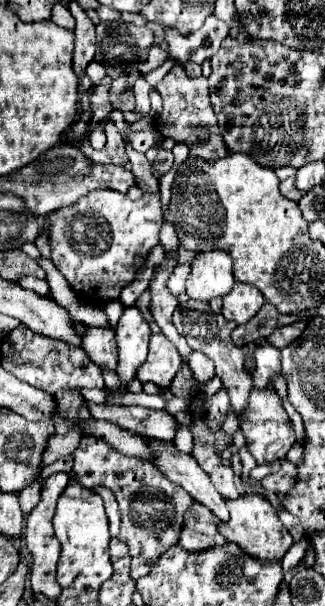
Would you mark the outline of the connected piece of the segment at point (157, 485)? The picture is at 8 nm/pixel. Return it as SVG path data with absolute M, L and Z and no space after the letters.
M96 436L82 438L78 450L74 452L72 474L86 488L106 486L114 492L122 514L118 540L128 546L132 556L130 574L134 580L146 576L160 554L178 542L182 516L190 508L192 496L188 496L178 484L172 484L154 464L148 464L148 460L136 460L136 456L120 456L120 452L108 448L104 440L96 440Z

